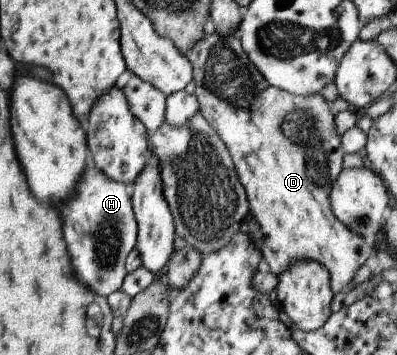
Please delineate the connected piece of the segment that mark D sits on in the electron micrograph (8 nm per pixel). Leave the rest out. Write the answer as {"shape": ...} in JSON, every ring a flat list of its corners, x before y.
{"shape":[[239,27,227,37,217,35,217,29,212,34,205,33,203,39,197,41,185,56,192,65,192,79,196,86,194,94,201,115,225,143,237,177,244,187,250,211,262,231,264,267,279,275,301,259,313,259,327,267,333,293,342,292,376,247,369,247,364,237,349,231,331,211,329,193,344,168,344,151,342,135,337,133,334,115,329,110,330,103,321,93,301,97,273,87,243,51]]}

